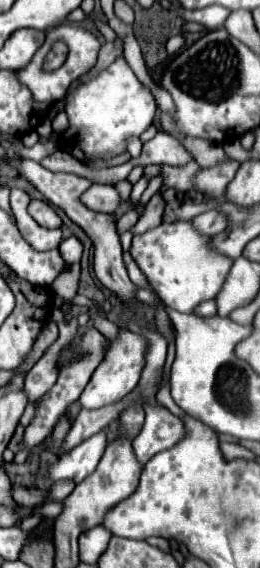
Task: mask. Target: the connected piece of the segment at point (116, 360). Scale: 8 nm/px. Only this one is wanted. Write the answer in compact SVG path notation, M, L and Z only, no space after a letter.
M119 328L119 334L115 340L109 342L109 348L99 364L99 368L93 372L87 388L81 394L81 406L83 408L101 408L107 404L117 402L119 398L123 398L125 394L129 394L143 372L143 356L147 354L147 340L143 340L143 336L135 334L135 332L123 332L123 328Z

